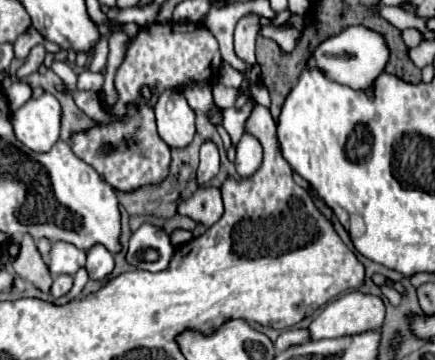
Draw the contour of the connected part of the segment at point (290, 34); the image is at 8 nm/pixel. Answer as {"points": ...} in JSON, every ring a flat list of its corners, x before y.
{"points":[[267,25,265,31,261,31,261,35,273,39,285,53,291,53,291,51,297,47,297,41,299,41,299,37,301,37,301,29,295,29,295,27,277,29,277,27]]}

